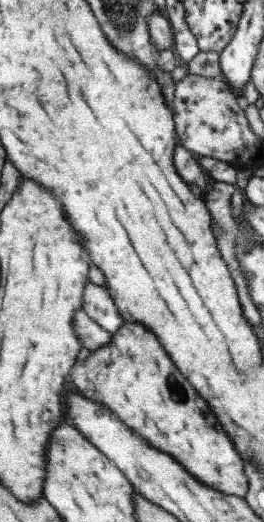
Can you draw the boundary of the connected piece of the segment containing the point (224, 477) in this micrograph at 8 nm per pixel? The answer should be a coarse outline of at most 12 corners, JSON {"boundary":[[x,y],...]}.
{"boundary":[[146,325],[69,383],[208,487],[240,497],[234,439]]}

